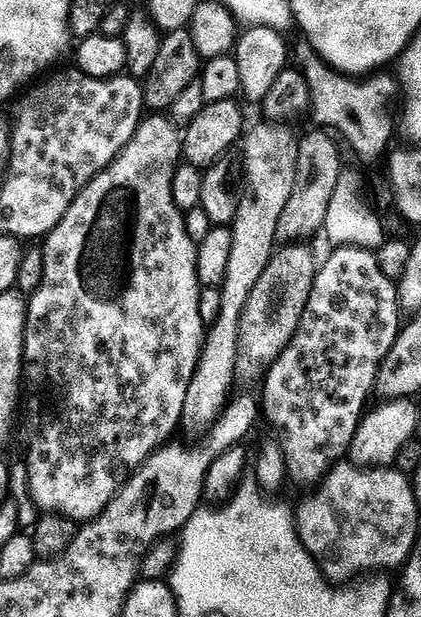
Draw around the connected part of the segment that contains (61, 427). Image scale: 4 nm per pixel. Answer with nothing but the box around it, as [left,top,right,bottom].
[24,112,208,522]

